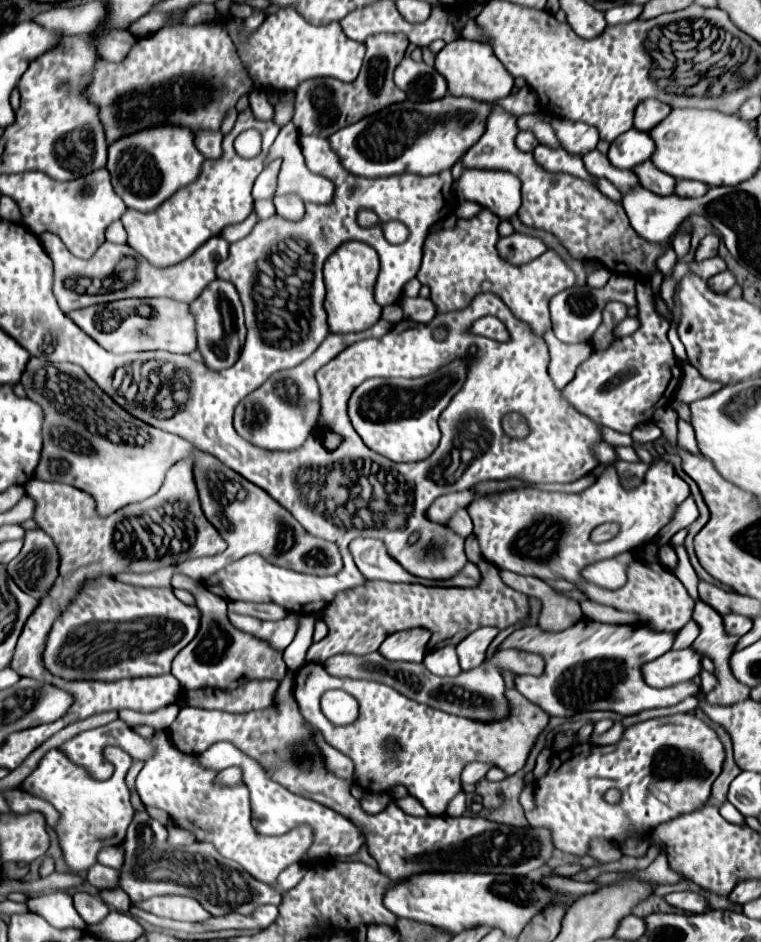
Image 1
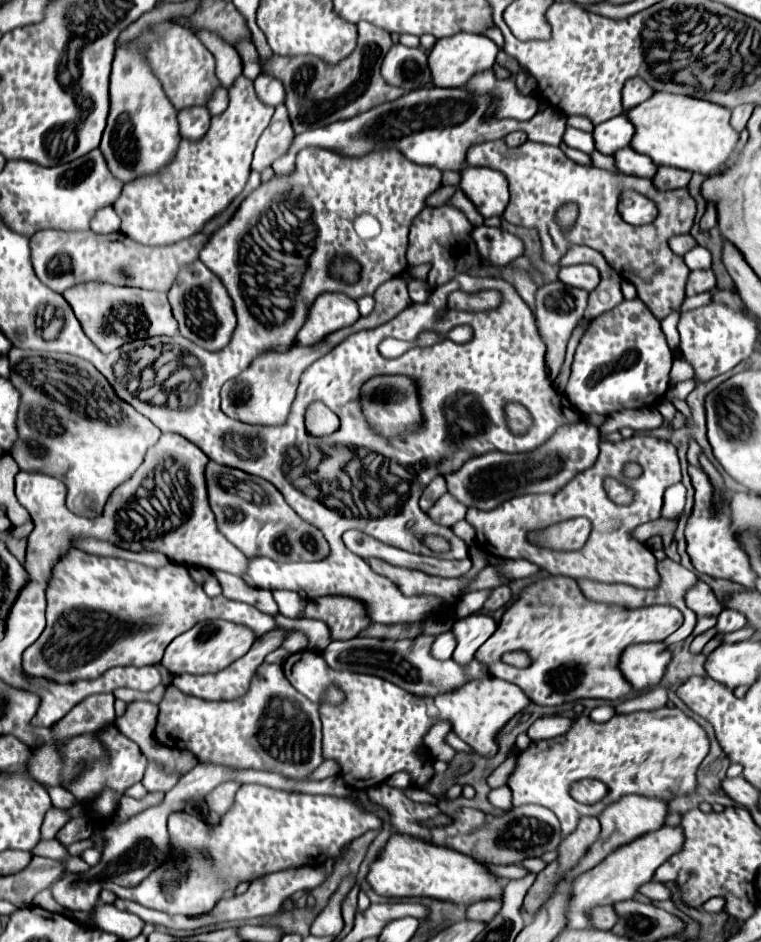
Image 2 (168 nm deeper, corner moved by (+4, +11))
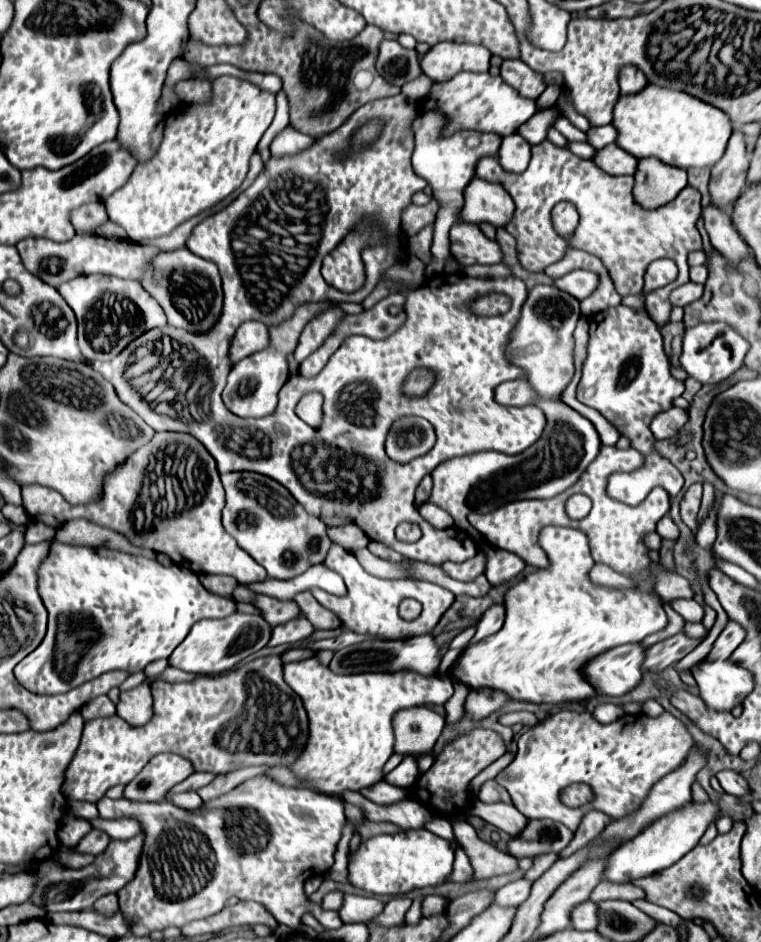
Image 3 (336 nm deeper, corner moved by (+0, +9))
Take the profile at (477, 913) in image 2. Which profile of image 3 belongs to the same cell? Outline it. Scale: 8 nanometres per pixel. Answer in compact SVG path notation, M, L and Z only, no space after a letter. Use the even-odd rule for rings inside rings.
M518 879L518 881L512 881L512 883L508 883L496 891L494 905L518 907L520 903L524 903L528 899L528 895L530 895L530 883L526 879Z

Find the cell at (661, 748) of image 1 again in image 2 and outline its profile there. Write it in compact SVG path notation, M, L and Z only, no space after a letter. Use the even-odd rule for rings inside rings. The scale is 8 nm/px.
M662 707L654 711L636 711L628 715L614 715L606 723L594 723L586 715L578 715L572 721L572 729L568 733L546 739L546 741L532 741L524 751L516 757L516 769L508 777L508 787L512 791L512 805L542 805L550 809L562 823L562 835L570 835L576 829L576 823L584 815L600 815L606 805L618 801L624 795L636 793L636 795L648 795L648 797L664 797L674 799L678 795L690 793L696 787L696 769L702 763L702 759L708 755L710 741L704 733L704 729L688 715L678 711L676 707ZM582 777L598 779L608 787L608 793L602 801L594 805L582 805L570 797L570 785L574 781L580 781Z

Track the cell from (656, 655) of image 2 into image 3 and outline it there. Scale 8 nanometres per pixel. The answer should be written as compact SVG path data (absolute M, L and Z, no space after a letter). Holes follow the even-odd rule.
M640 643L616 647L600 655L600 659L592 659L588 665L588 677L600 695L620 697L640 685L644 659L646 647Z

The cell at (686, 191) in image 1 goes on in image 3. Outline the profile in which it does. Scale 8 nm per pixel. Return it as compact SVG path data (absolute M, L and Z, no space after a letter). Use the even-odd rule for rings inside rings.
M640 159L634 179L634 197L646 209L666 205L688 185L684 169L668 167L658 159Z

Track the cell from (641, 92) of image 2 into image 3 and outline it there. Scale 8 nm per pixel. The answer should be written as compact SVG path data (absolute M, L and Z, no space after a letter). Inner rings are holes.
M624 67L618 81L620 81L620 93L622 95L636 95L648 85L644 73L636 67Z

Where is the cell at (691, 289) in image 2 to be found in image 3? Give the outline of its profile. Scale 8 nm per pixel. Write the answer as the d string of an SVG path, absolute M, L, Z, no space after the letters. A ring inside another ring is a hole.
M688 281L686 285L682 285L676 291L672 291L672 305L686 307L686 305L694 303L696 299L700 299L702 295L704 295L704 285L694 283L694 281Z

